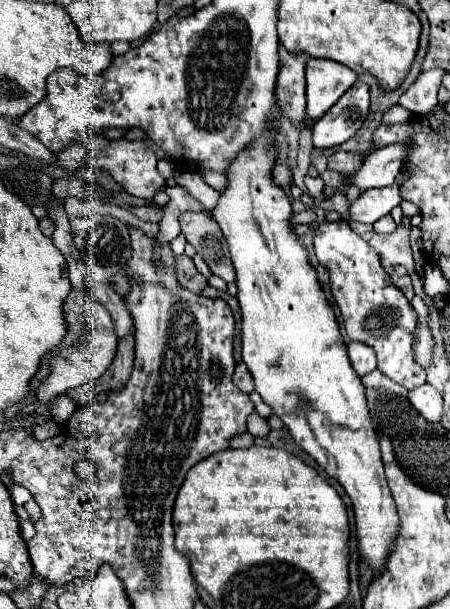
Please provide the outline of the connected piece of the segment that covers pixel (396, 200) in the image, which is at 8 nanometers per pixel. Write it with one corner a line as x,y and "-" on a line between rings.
403,165
399,175
397,175
397,179
395,179
395,183
391,187
365,191
355,203
351,203
349,213
351,213
353,221
375,223
383,215
387,215
393,207
397,207
401,203
399,183
403,183
403,179
407,179
407,175
409,175
409,169
407,169
407,165

